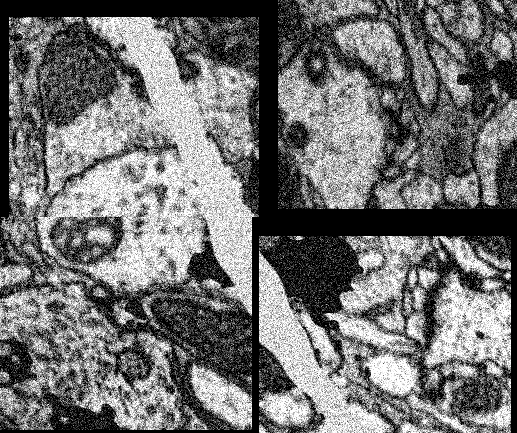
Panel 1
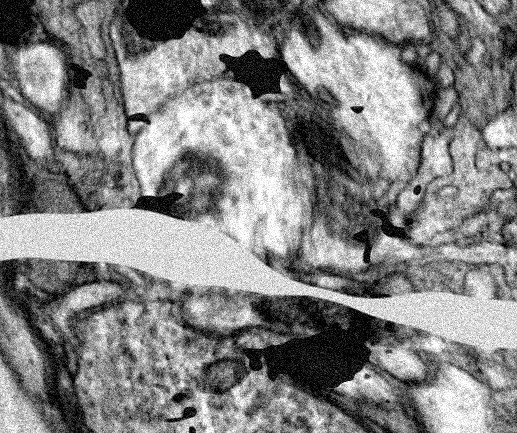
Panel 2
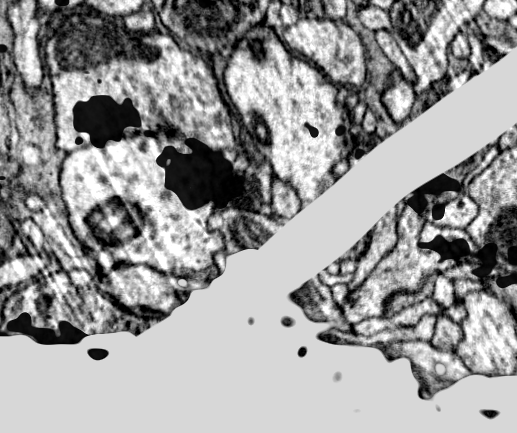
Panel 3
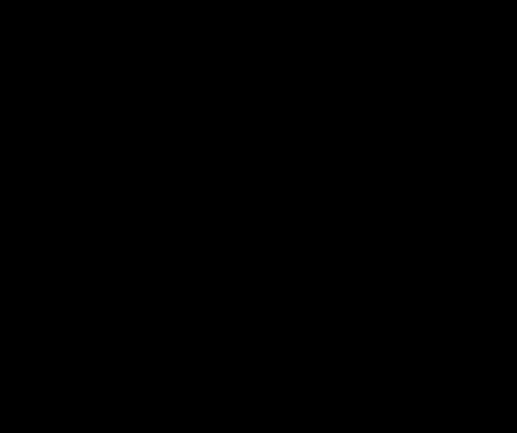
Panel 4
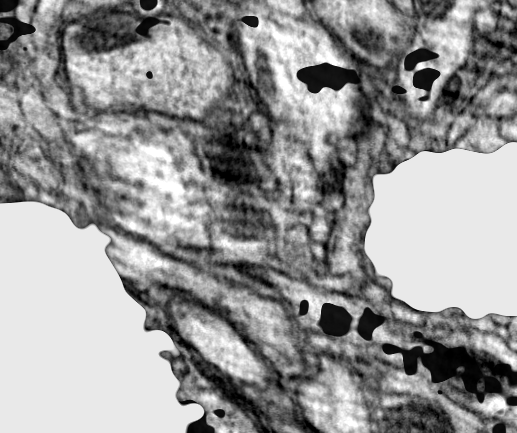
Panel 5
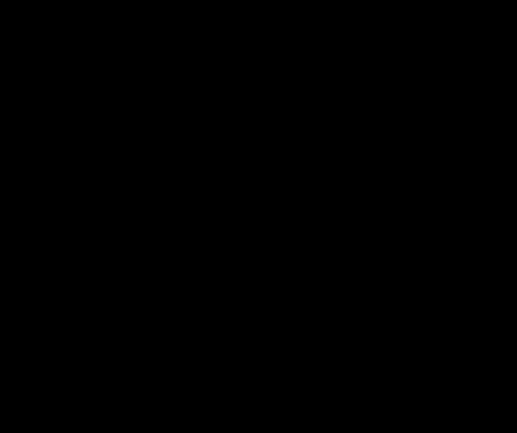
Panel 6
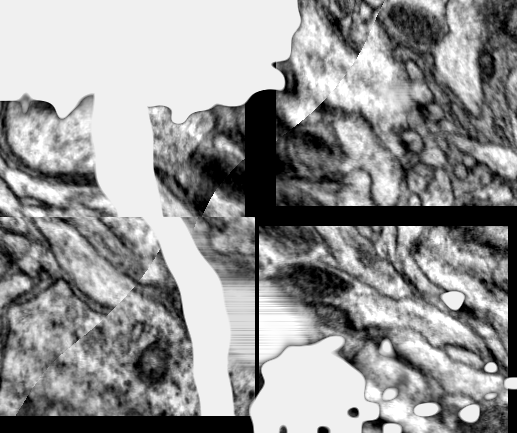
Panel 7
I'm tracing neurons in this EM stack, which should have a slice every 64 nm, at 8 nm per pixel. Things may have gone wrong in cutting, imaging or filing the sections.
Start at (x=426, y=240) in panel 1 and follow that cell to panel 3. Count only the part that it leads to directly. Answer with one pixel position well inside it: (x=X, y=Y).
(x=401, y=270)

